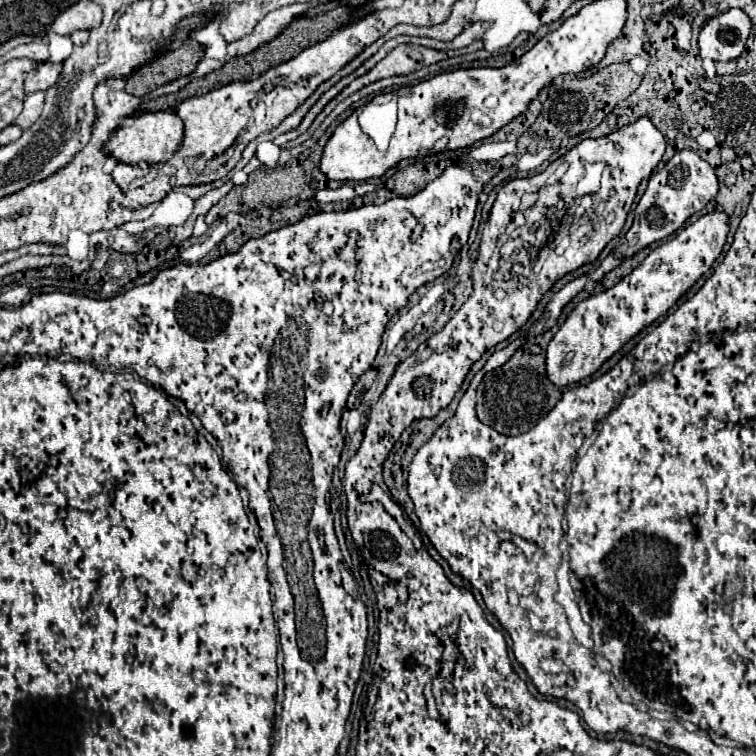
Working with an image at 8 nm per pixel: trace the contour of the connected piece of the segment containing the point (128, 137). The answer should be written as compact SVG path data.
M144 112L144 114L132 116L126 122L122 122L112 132L112 136L104 144L102 152L114 156L122 164L166 162L180 148L182 134L184 134L184 126L182 126L182 120L176 114L172 114L172 112Z

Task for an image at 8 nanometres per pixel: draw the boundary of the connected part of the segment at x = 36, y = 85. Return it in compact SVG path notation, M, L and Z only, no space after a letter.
M40 62L28 76L24 82L24 88L28 94L38 92L38 90L48 90L52 84L56 84L56 80L60 78L62 72L62 64L54 64L54 62Z

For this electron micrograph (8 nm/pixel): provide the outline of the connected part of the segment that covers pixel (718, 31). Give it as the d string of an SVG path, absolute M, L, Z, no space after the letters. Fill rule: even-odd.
M740 8L718 12L700 28L700 56L722 62L738 58L746 46L750 26L750 18Z

